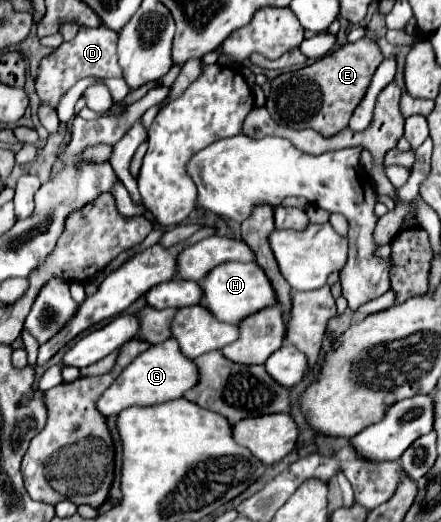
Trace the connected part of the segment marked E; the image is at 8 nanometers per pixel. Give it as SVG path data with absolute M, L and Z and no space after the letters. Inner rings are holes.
M360 38L358 42L344 44L342 48L326 54L324 58L306 68L286 72L274 78L266 108L276 122L290 128L314 128L322 136L338 134L340 130L348 128L348 120L354 108L364 98L372 74L382 60L384 56L378 44L370 38Z

